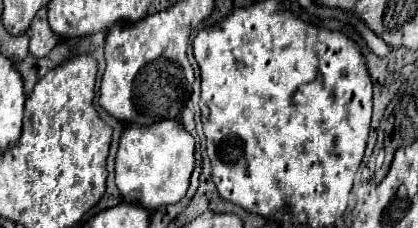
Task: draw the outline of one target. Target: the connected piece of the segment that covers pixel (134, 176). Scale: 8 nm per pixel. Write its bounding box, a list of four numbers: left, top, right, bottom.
[116,119,194,211]

